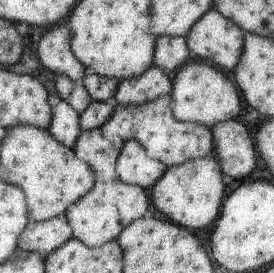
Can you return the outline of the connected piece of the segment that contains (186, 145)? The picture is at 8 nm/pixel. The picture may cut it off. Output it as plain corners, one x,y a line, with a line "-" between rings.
163,95
140,106
113,103
112,115
100,129
108,138
120,136
124,141
139,141
151,156
164,162
168,167
211,155
215,150
212,129
204,124
178,121
172,112
171,100
170,95

